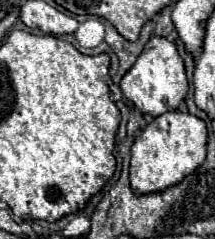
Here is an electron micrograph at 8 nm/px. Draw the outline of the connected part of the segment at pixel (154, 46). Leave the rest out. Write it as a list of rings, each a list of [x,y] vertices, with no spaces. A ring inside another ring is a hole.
[[[153,35],[149,43],[145,45],[143,53],[135,61],[135,65],[127,71],[127,75],[121,79],[121,91],[123,95],[135,103],[145,115],[161,115],[169,109],[177,109],[183,97],[187,95],[187,77],[185,77],[185,65],[179,55],[179,47],[175,41],[169,41],[167,37]]]

